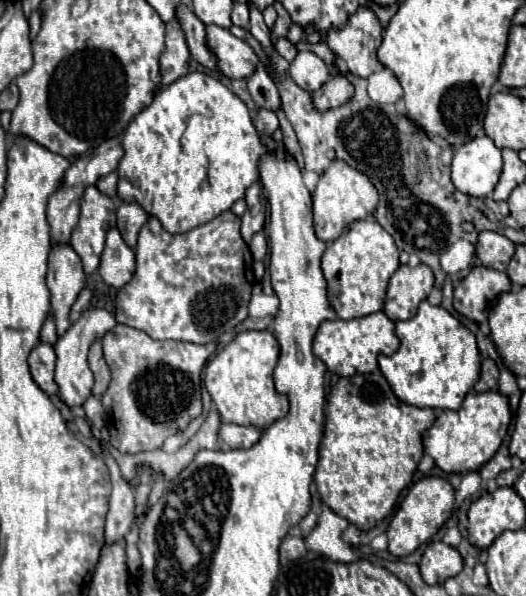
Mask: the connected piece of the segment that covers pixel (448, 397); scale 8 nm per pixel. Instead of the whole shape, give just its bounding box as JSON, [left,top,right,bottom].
[378,303,480,409]

